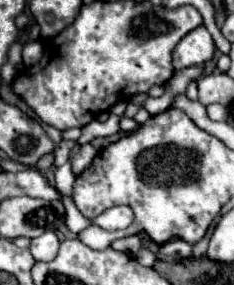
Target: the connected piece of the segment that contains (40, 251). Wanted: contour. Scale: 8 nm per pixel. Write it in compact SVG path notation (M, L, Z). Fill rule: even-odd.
M44 232L42 236L34 238L30 244L30 254L38 262L52 262L58 254L58 244L60 240L56 238L54 232Z

